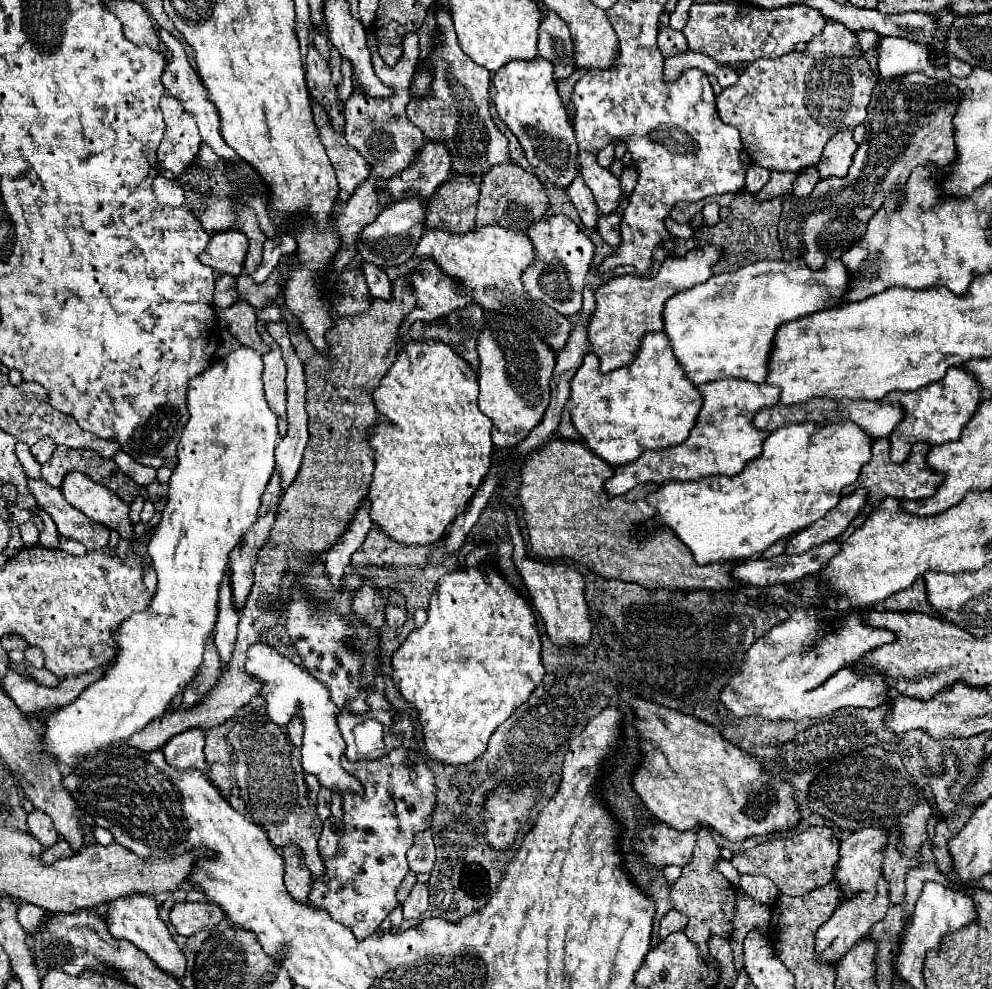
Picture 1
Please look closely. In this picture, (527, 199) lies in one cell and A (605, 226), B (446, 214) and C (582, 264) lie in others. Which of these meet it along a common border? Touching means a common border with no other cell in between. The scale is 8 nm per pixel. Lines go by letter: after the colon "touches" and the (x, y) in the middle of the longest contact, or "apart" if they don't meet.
A: apart
B: touches (476, 206)
C: touches (534, 220)

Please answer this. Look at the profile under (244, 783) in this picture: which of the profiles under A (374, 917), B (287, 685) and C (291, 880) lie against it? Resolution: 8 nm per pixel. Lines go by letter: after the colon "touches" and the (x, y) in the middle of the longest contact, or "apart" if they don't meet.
A: touches (324, 868)
B: touches (311, 775)
C: touches (302, 855)

